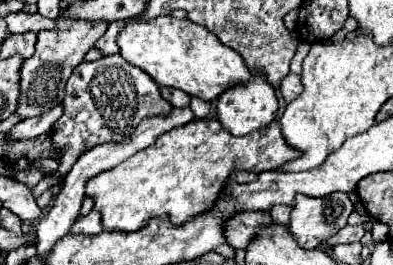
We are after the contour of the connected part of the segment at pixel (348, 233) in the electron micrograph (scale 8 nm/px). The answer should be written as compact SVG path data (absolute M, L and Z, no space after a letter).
M346 225L344 229L340 229L340 233L332 235L326 243L328 243L330 249L332 249L332 247L338 245L338 243L354 243L354 241L360 241L364 233L366 233L364 225Z

